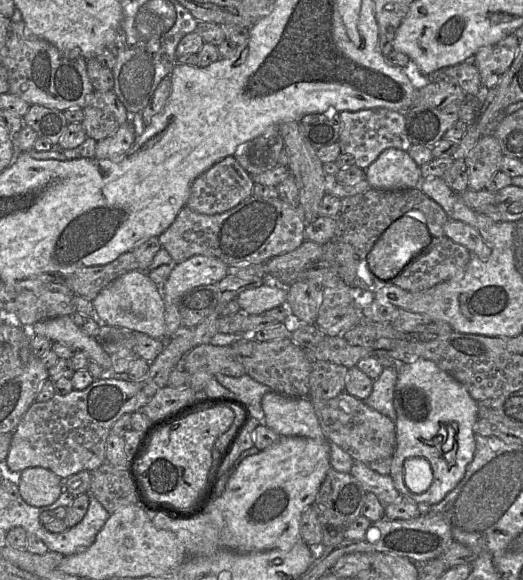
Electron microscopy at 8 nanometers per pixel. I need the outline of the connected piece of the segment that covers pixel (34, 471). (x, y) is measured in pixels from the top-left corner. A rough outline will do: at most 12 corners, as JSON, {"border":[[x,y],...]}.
{"border":[[48,469],[21,472],[18,488],[28,505],[53,504],[63,481]]}

